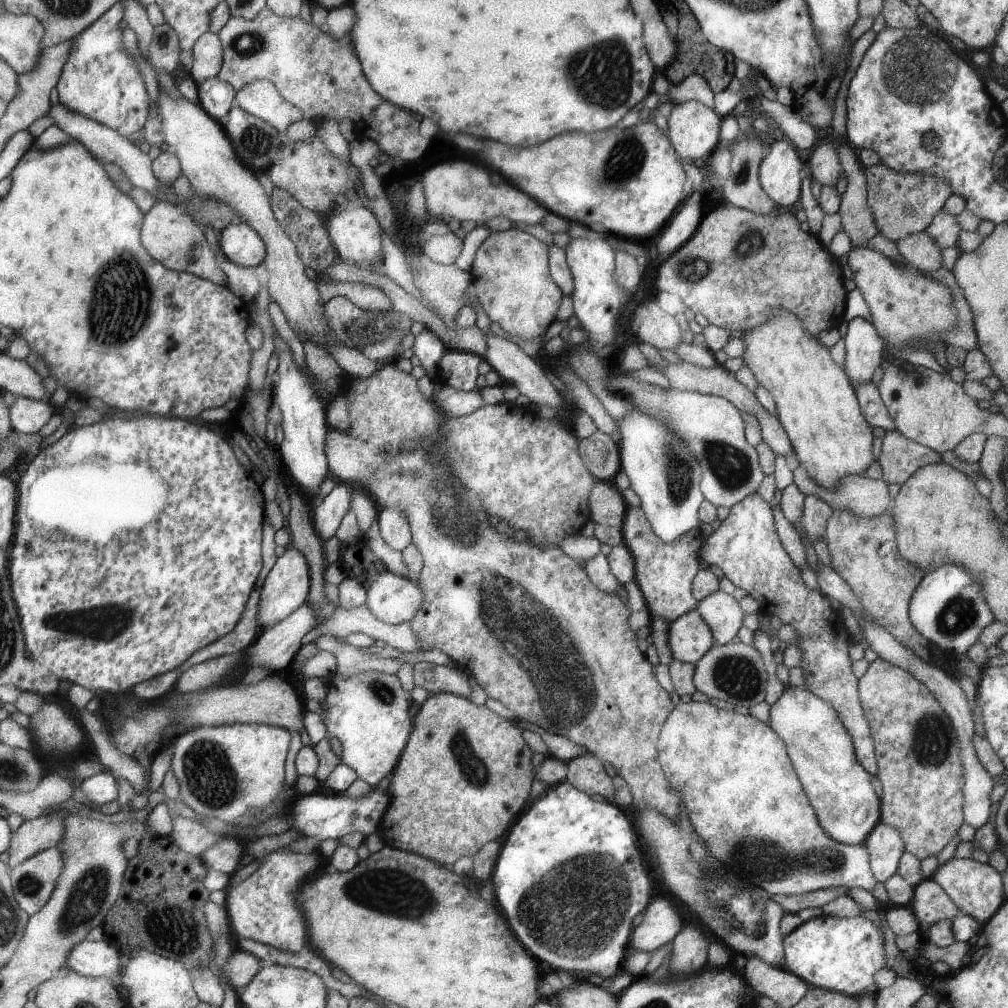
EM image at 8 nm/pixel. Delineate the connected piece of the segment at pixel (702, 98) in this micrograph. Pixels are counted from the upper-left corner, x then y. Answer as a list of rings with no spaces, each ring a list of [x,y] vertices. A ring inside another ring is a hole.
[[[692,74],[679,85],[672,85],[667,92],[670,102],[674,105],[686,101],[697,100],[711,109],[714,106],[715,92],[710,88],[708,81],[701,74]]]

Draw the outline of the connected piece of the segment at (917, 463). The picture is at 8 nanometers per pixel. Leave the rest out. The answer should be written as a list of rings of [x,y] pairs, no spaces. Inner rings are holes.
[[[897,430],[886,432],[882,444],[878,461],[883,468],[884,482],[889,485],[902,484],[924,465],[942,461],[939,451],[913,441]]]

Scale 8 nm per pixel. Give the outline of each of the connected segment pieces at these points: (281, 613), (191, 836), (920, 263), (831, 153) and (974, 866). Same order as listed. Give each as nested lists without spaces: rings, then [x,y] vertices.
[[[292,546],[287,547],[282,556],[270,570],[265,583],[261,586],[261,597],[258,609],[258,622],[260,633],[264,629],[272,628],[287,616],[290,616],[296,609],[308,602],[311,588],[311,567],[306,556]]]
[[[176,816],[172,819],[172,826],[172,832],[168,836],[172,843],[178,845],[188,854],[199,857],[205,850],[214,847],[219,840],[228,837],[195,822],[194,818]]]
[[[924,230],[897,242],[900,254],[918,271],[934,272],[942,266],[942,250]]]
[[[822,142],[813,148],[813,154],[810,156],[811,174],[814,181],[821,185],[836,186],[838,176],[842,172],[840,159],[838,158],[837,148],[830,142]]]
[[[954,857],[947,863],[939,865],[931,876],[946,894],[956,903],[960,913],[970,915],[984,924],[1002,906],[1005,901],[1002,875],[988,863],[980,863],[972,858],[959,859]]]

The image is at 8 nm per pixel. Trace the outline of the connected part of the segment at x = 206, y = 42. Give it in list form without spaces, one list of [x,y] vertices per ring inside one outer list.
[[[212,31],[204,33],[194,46],[191,75],[197,85],[216,77],[223,63],[223,46],[220,37]]]

